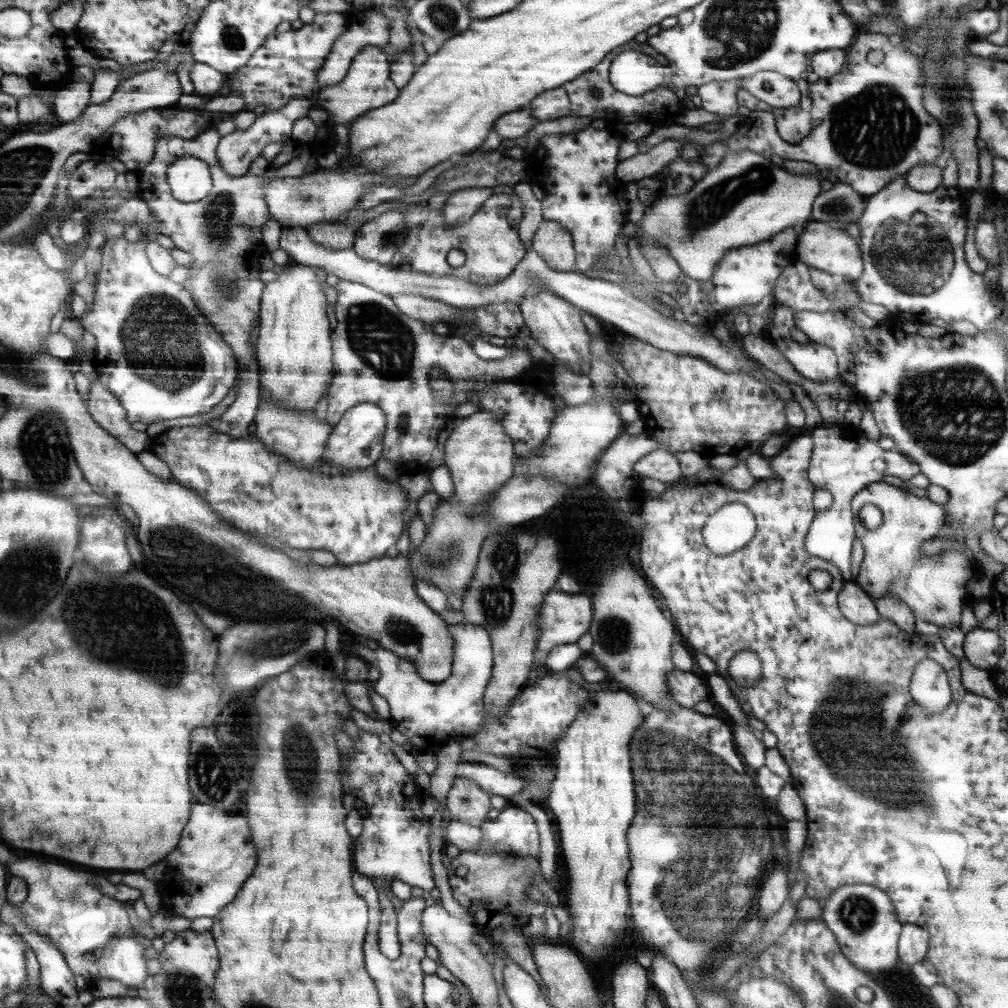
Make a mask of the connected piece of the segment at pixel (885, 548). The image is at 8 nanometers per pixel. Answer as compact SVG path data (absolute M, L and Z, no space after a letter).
M884 481L872 482L852 498L851 511L854 520L858 518L864 504L878 506L883 514L883 522L878 530L866 530L862 522L854 522L854 532L865 553L860 573L854 580L857 586L874 600L895 595L902 602L906 602L914 618L934 624L940 629L958 629L962 608L973 607L977 601L968 594L966 584L972 576L982 574L983 571L977 560L974 560L975 556L972 556L972 560L967 560L967 556L956 548L929 558L923 556L920 550L922 544L940 534L944 528L946 517L942 505L932 502L928 497L918 498L910 494L908 489Z

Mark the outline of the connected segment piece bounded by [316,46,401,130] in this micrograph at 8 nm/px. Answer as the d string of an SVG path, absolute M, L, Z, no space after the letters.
M364 46L356 58L351 60L352 66L348 69L348 74L343 82L334 86L326 86L322 88L322 92L318 94L316 106L328 112L328 128L341 124L350 130L350 124L362 116L362 112L380 108L394 103L401 94L401 90L392 82L391 72L389 68L388 54L383 48L378 46Z

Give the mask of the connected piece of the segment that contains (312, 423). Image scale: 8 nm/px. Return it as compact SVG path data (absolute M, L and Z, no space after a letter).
M262 402L258 408L260 406L262 406L262 412L258 412L258 418L254 418L256 425L256 430L253 430L254 435L262 440L262 444L266 444L266 448L270 448L270 452L280 454L282 458L292 462L296 468L300 470L314 468L316 460L321 459L321 456L325 454L326 443L329 442L334 426L330 426L325 419L318 419L315 412L312 414L308 412L300 414L296 410L286 412L284 408L276 408L270 402Z

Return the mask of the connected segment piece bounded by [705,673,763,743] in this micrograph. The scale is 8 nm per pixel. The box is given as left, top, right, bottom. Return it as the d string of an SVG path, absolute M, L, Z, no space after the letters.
M706 673L705 680L709 687L710 700L720 705L720 708L730 716L731 722L736 722L736 724L740 724L740 726L748 726L754 736L763 743L763 732L750 726L746 713L740 710L740 705L738 705L736 698L729 690L728 683L716 673Z

